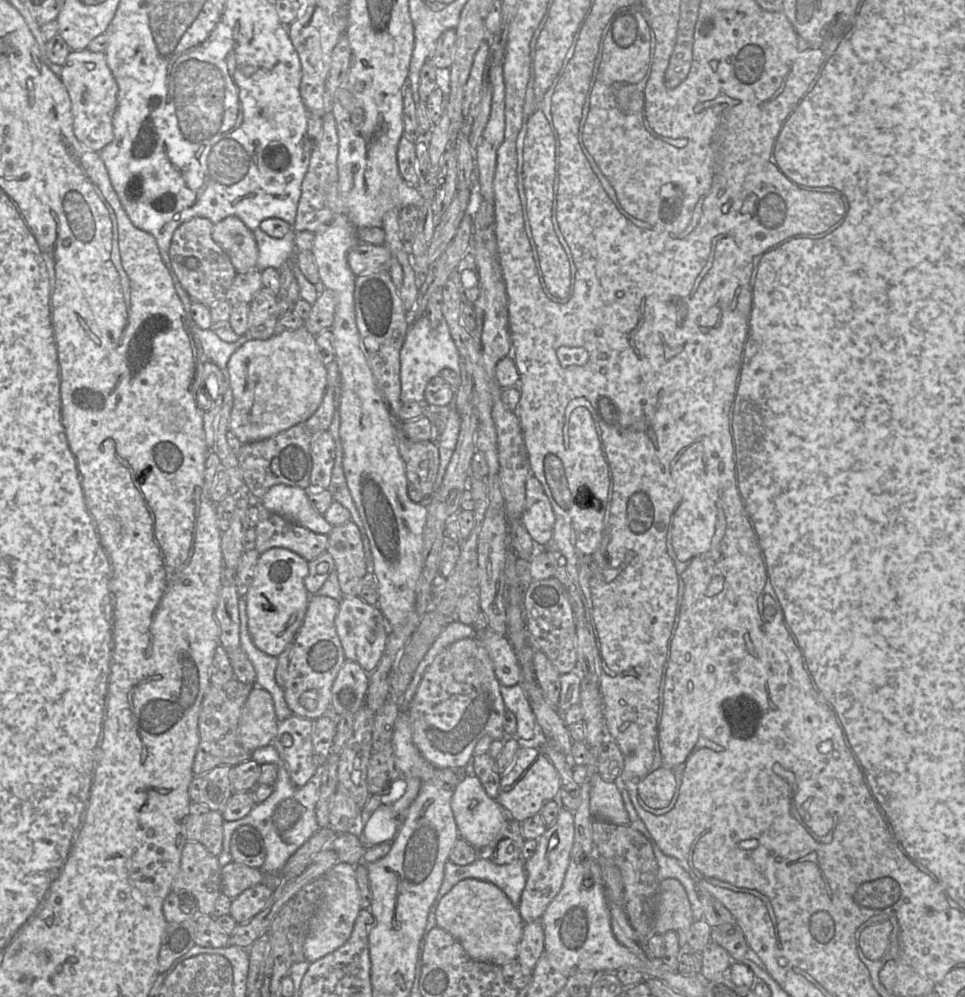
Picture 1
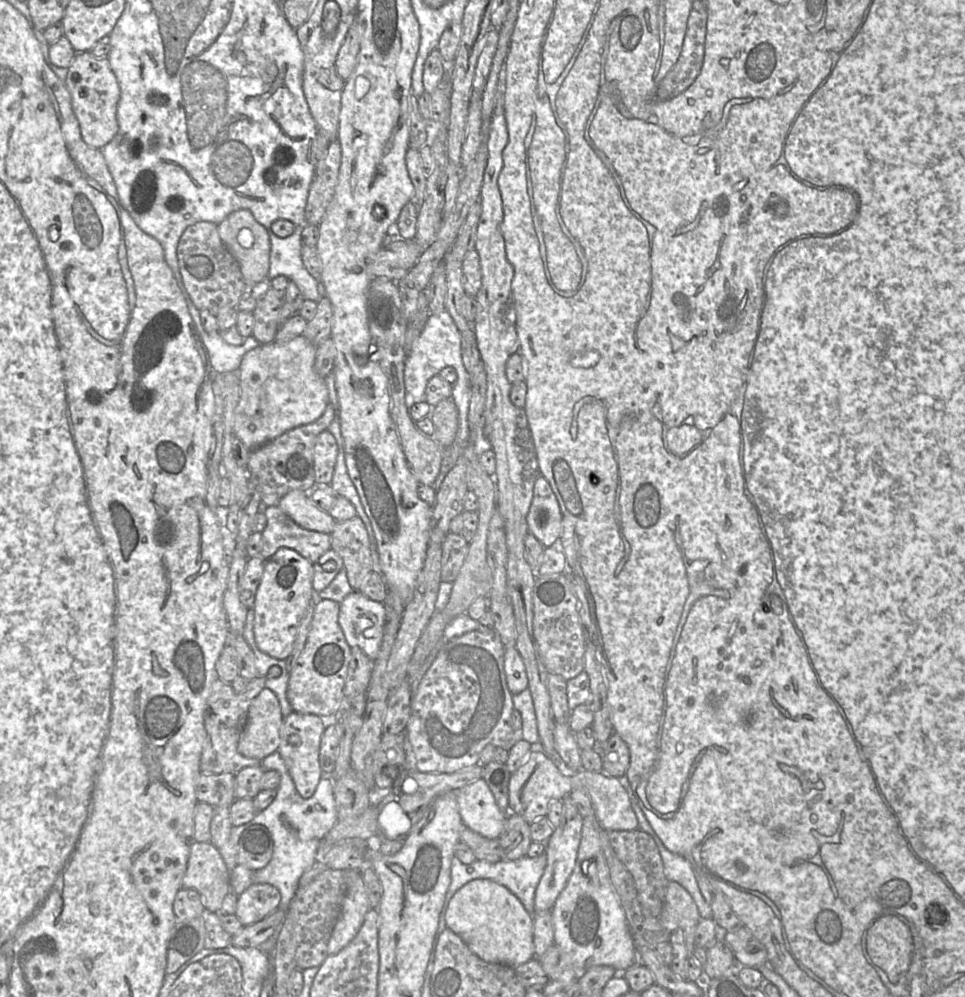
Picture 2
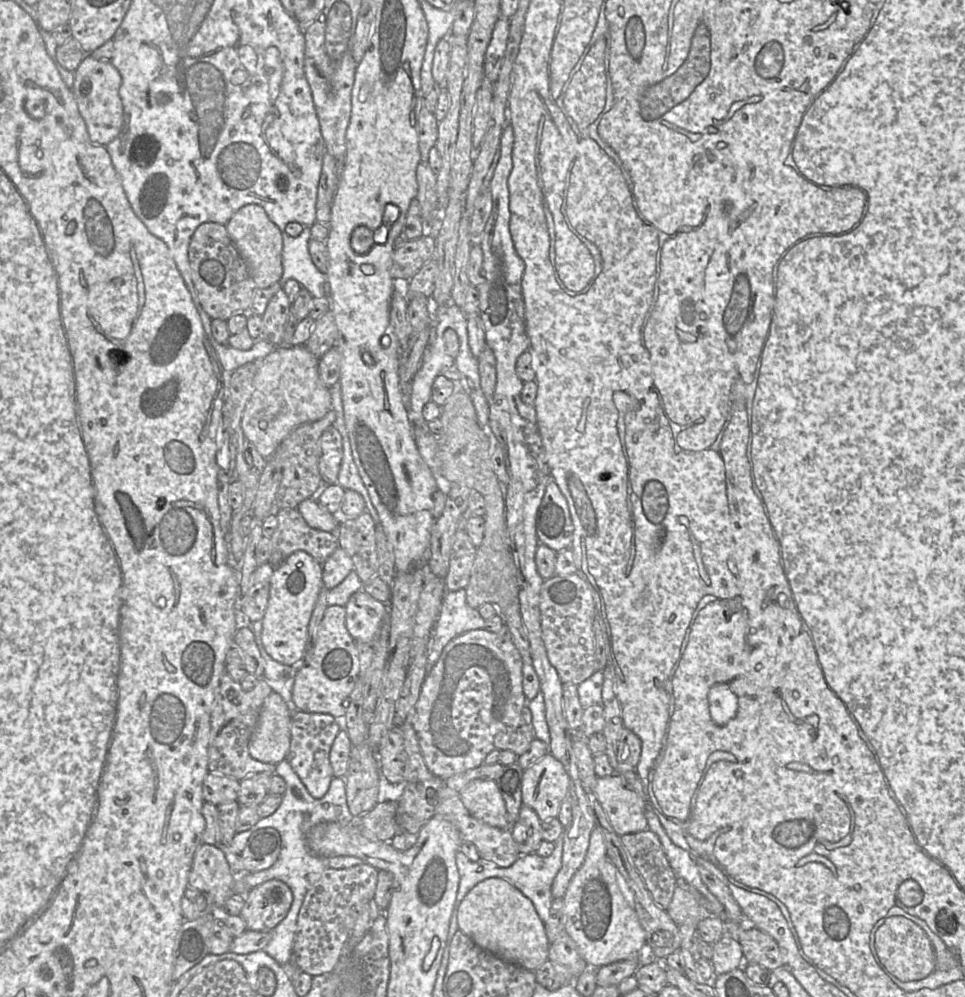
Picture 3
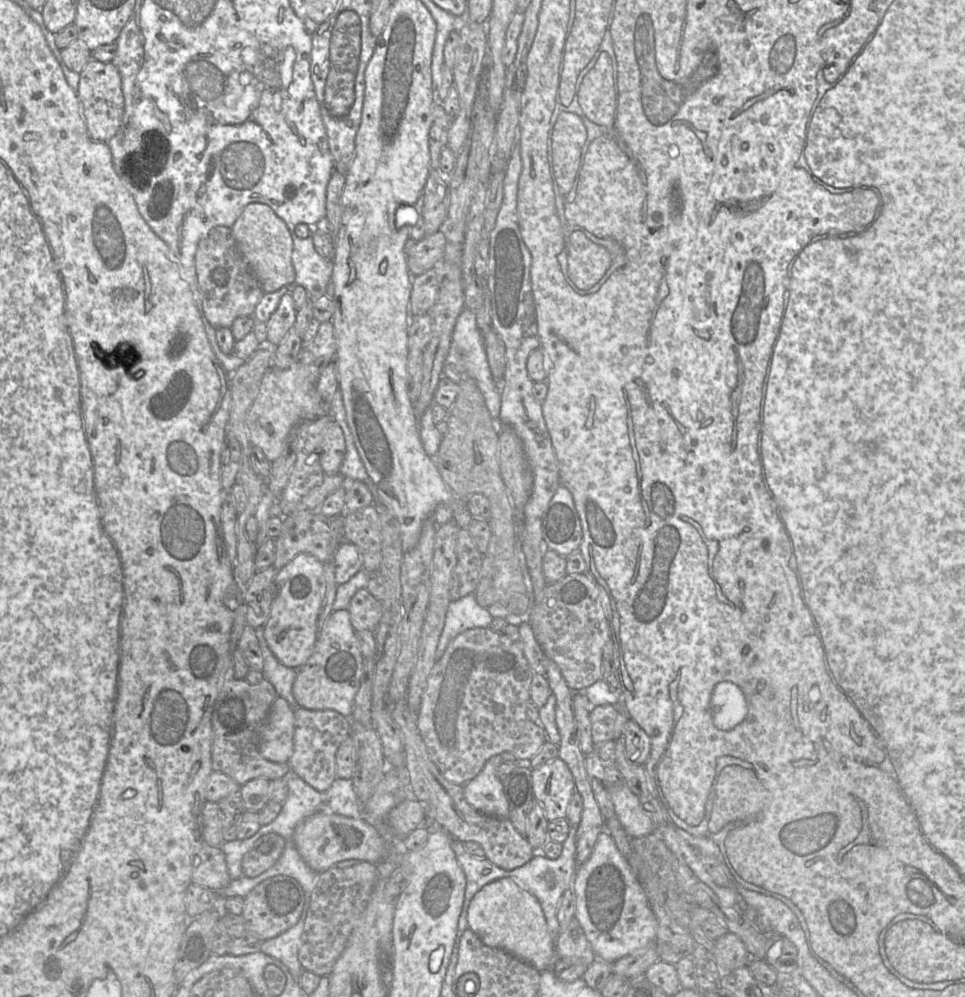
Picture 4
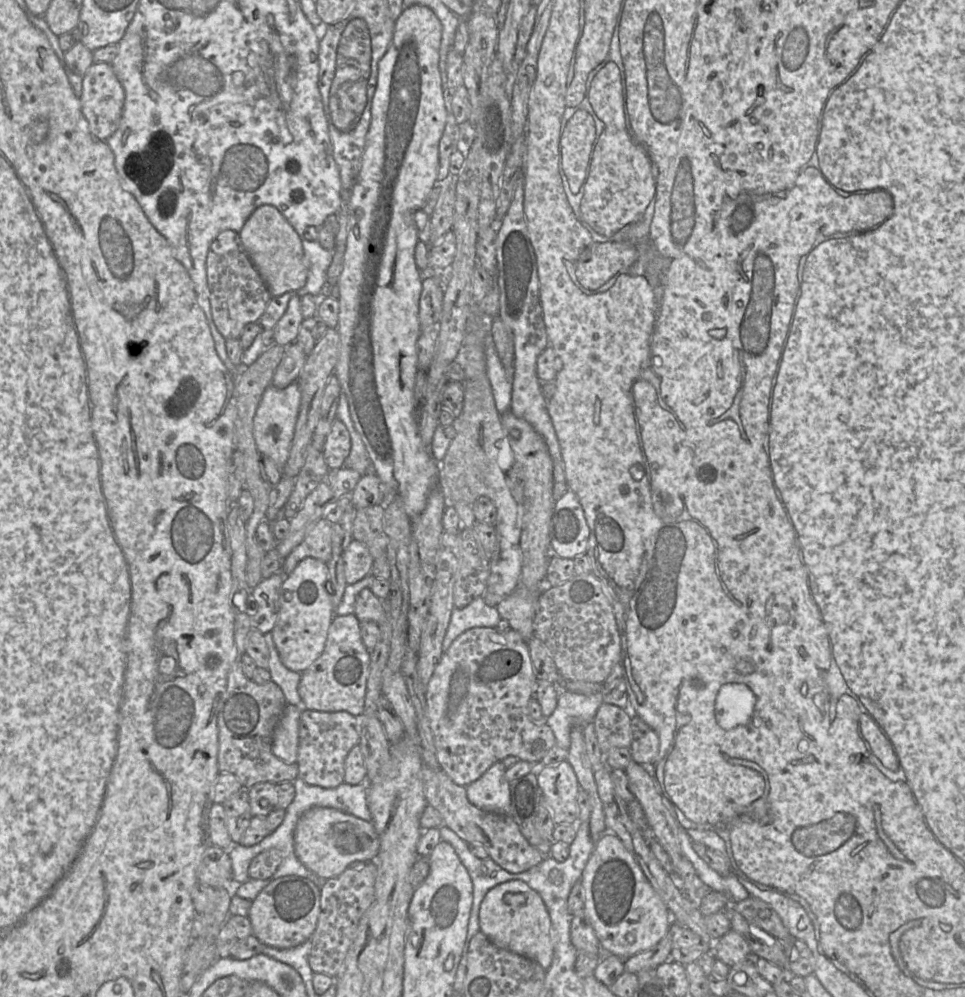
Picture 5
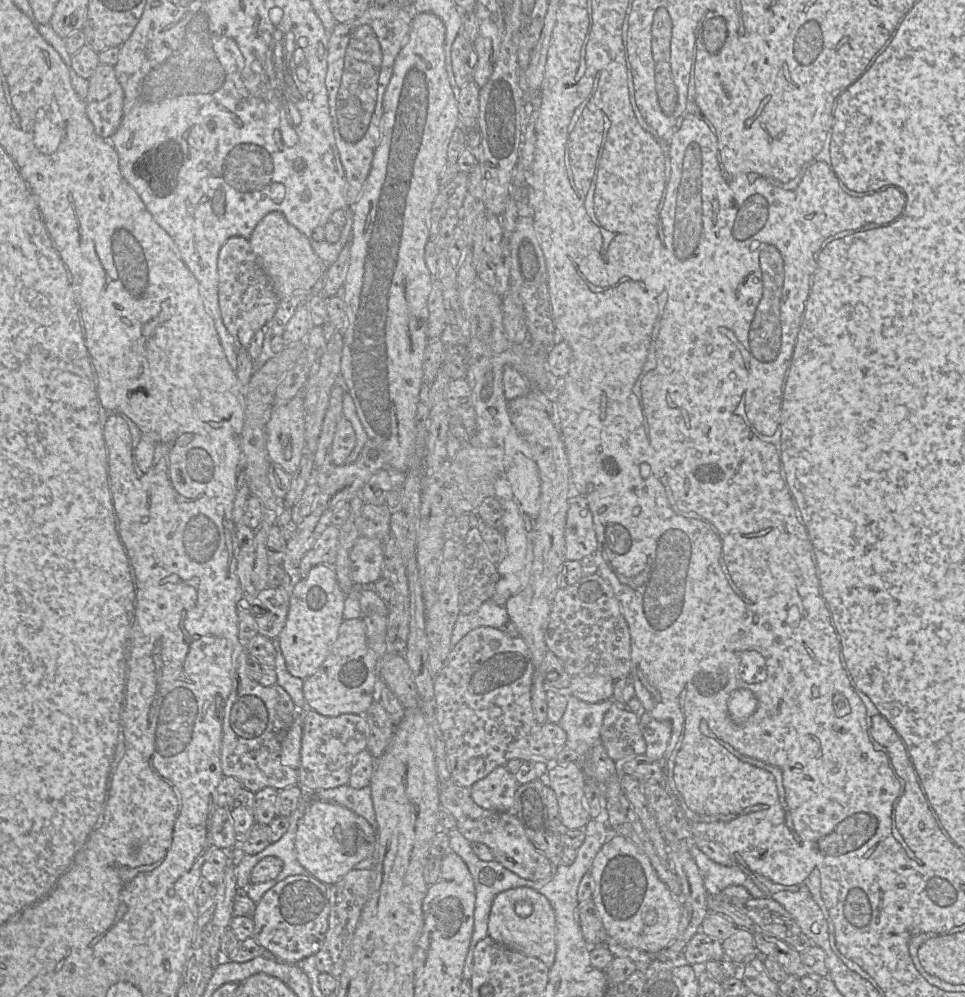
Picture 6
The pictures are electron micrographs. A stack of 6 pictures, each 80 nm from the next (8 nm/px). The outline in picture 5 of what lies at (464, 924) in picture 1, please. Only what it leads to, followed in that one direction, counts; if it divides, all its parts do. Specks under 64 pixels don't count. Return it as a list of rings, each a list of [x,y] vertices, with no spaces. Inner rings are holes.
[[[521,880],[491,888],[479,910],[479,928],[495,946],[537,962],[547,970],[553,959],[551,920],[541,896]]]

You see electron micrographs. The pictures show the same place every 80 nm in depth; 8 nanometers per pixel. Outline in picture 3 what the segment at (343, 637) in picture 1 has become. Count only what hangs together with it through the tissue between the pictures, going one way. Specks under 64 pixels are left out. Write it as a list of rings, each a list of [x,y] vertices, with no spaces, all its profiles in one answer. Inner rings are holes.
[[[362,589],[354,593],[344,606],[345,626],[356,642],[372,644],[387,620],[387,605]]]

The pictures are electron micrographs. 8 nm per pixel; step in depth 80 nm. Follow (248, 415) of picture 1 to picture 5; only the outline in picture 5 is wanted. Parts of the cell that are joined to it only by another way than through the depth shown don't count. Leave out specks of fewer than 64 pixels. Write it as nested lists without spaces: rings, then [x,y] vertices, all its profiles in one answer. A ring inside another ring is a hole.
[[[298,381],[285,388],[270,385],[263,393],[254,416],[253,432],[256,446],[261,454],[268,456],[280,469],[289,457],[300,406],[301,391]]]

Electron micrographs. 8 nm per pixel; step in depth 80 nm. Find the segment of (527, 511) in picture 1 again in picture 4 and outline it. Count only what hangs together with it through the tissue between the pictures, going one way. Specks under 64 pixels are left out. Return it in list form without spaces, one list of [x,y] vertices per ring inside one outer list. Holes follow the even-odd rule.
[[[562,485],[543,514],[541,527],[548,549],[565,558],[579,551],[583,538],[581,521],[571,493]]]

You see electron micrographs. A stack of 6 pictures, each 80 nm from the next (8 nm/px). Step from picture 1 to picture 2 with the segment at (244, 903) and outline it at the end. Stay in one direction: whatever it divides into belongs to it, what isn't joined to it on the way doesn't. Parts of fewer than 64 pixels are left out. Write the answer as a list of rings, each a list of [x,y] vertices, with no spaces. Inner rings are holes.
[[[252,884],[238,895],[235,916],[243,926],[254,924],[279,908],[281,893],[270,884]]]

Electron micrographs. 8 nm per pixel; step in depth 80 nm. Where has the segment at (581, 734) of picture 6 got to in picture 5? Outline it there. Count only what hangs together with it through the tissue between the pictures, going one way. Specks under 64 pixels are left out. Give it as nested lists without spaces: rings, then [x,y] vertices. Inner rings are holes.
[[[561,690],[555,710],[545,719],[546,724],[553,730],[556,746],[568,749],[571,730],[574,727],[583,728],[586,724],[593,722],[602,704],[601,692],[585,695]]]

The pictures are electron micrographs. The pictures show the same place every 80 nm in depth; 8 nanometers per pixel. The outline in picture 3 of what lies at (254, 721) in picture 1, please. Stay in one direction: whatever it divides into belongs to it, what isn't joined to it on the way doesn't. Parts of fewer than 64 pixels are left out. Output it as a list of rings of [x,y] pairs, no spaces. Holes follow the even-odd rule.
[[[271,692],[260,709],[258,722],[249,740],[249,754],[263,763],[285,760],[290,748],[291,712],[283,699]]]

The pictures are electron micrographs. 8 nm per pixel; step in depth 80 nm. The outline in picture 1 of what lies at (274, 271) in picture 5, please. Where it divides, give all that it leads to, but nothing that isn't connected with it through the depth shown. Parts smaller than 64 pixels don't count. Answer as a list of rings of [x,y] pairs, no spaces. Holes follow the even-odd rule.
[[[236,216],[213,225],[213,240],[228,254],[238,273],[257,269],[258,248],[252,231]]]

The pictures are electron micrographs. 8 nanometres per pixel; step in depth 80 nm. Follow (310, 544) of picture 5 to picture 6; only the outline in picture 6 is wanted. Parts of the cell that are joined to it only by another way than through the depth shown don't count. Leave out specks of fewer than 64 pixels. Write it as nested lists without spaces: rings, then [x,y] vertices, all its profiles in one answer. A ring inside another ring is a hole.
[[[329,525],[302,558],[299,565],[301,579],[308,574],[313,566],[325,564],[333,567],[337,557],[338,540],[339,528]]]

